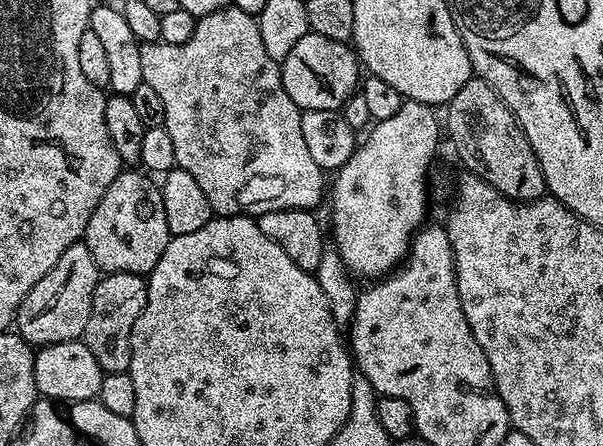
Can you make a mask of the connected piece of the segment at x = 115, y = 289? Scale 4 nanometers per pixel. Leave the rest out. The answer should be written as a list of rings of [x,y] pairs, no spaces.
[[[112,272],[103,275],[92,294],[92,310],[88,314],[88,326],[84,333],[84,343],[100,362],[103,373],[124,372],[130,366],[130,343],[132,326],[146,305],[146,276],[127,272]]]

